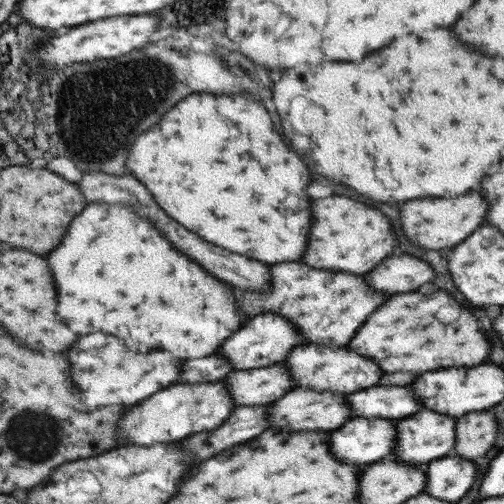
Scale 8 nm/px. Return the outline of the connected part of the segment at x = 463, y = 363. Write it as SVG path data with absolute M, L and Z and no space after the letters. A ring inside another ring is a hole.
M430 288L392 295L388 302L366 318L366 322L358 328L354 338L346 344L346 347L362 356L374 359L378 367L386 373L404 371L420 374L482 364L492 354L492 338L480 330L478 318L474 316L474 310L470 306L456 302L456 298L446 290L434 292L434 288Z

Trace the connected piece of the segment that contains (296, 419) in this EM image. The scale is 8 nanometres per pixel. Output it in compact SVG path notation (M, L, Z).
M295 388L286 393L281 400L271 402L267 406L269 408L268 417L271 421L270 428L282 429L289 427L294 432L332 432L352 419L353 410L351 410L351 404L347 401L347 396L348 393Z

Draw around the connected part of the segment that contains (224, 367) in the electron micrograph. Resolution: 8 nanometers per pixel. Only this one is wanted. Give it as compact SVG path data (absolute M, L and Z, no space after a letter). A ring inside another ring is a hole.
M213 355L182 361L182 372L176 382L180 383L209 383L220 381L232 372L232 363L226 355Z

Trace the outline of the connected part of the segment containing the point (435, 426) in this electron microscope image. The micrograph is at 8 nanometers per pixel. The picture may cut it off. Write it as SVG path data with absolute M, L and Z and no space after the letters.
M422 408L417 414L394 419L397 428L394 457L391 460L404 464L426 466L431 461L452 455L457 434L457 418Z

